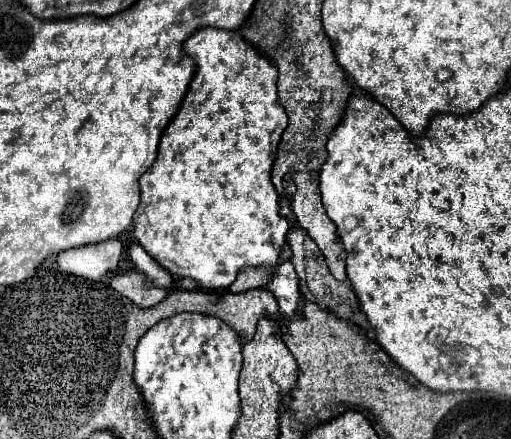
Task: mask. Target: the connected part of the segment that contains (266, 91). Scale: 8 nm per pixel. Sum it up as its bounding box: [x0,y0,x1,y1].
[134,27,304,317]

